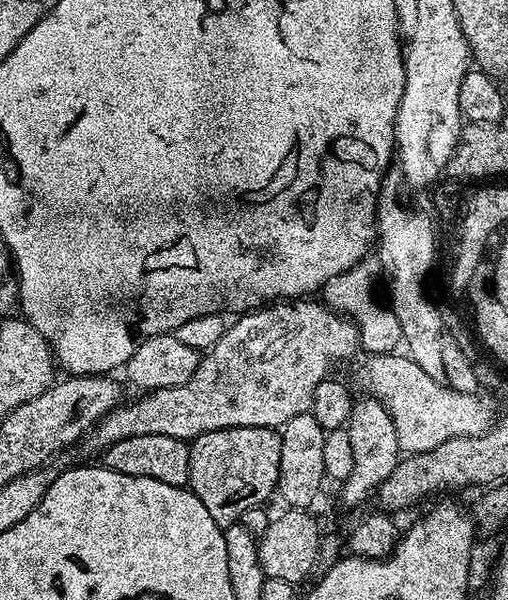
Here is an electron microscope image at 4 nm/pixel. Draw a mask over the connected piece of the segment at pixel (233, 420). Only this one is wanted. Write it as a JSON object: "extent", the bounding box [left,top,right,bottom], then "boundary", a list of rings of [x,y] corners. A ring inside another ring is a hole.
{"extent":[91,297,359,448],"boundary":[[[312,297],[294,298],[292,300],[278,300],[268,306],[262,306],[252,312],[245,312],[240,315],[238,322],[230,321],[225,327],[225,334],[219,340],[219,344],[212,346],[208,352],[201,354],[201,363],[199,368],[195,368],[195,376],[191,376],[191,380],[187,380],[187,384],[176,386],[175,388],[159,388],[158,390],[150,390],[142,393],[141,398],[137,398],[134,402],[128,400],[122,401],[117,405],[110,414],[104,414],[101,421],[93,427],[91,431],[91,439],[98,448],[104,448],[115,444],[119,440],[127,440],[127,436],[175,436],[176,438],[184,438],[192,440],[203,436],[207,432],[215,432],[223,428],[239,428],[240,426],[272,426],[280,428],[287,424],[287,420],[291,420],[291,416],[299,416],[306,413],[313,405],[313,397],[315,396],[315,388],[319,388],[319,384],[330,377],[333,362],[341,362],[344,358],[349,358],[353,353],[358,353],[359,343],[357,340],[357,327],[349,321],[348,318],[337,313],[336,310],[330,310],[324,301],[314,300]]]}

